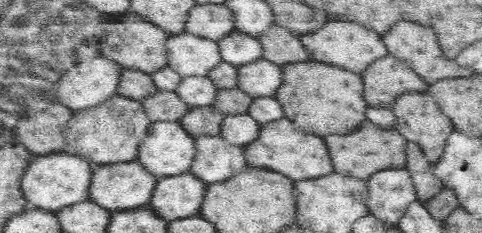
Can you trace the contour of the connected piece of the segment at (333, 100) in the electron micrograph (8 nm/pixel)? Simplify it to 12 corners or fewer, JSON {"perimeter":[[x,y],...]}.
{"perimeter":[[319,62],[283,66],[275,98],[303,132],[365,122],[359,74]]}

